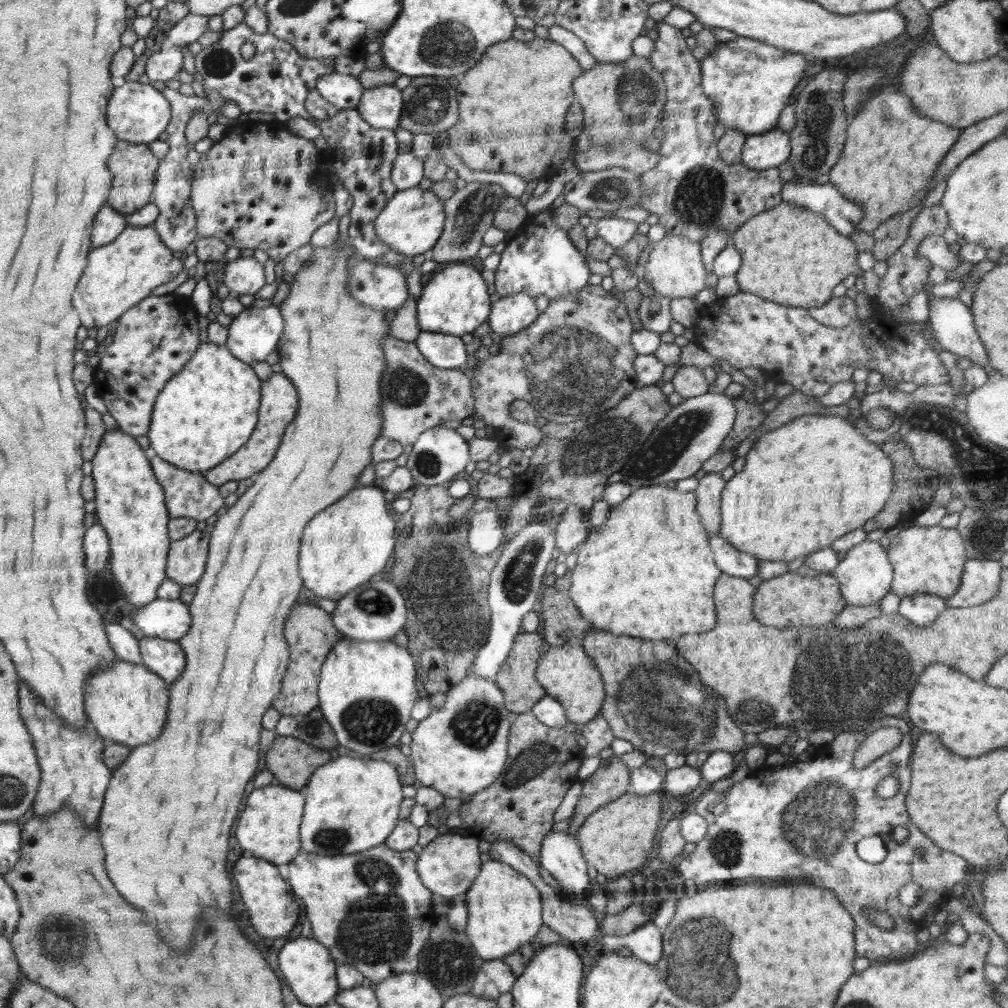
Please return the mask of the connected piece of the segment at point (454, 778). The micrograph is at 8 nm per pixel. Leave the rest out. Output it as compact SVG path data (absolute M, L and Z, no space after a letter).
M469 673L445 692L444 705L418 723L411 733L410 758L419 785L431 786L448 798L472 796L488 788L509 757L509 730L516 715L504 706L504 694L494 678Z

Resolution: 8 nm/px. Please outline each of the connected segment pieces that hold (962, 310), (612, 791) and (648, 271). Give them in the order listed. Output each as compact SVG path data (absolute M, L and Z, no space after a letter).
M936 297L929 302L929 315L926 324L930 326L930 330L936 336L935 344L940 344L944 351L951 352L953 355L968 358L973 364L978 364L988 368L988 358L986 358L986 350L980 342L978 332L975 328L974 317L970 307L967 307L958 297Z
M616 755L601 760L598 769L581 781L582 794L576 803L568 835L576 837L588 816L601 806L627 793L631 769Z
M668 234L654 243L648 261L639 274L658 294L673 299L695 296L706 289L706 276L709 272L703 265L700 243L692 242L685 236Z

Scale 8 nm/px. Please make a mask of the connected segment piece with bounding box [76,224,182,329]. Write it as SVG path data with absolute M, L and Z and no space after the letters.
M153 224L129 226L119 235L107 245L92 249L88 274L76 286L76 312L87 329L100 329L112 320L119 320L128 309L150 296L154 288L168 284L182 272L182 260L174 258L174 252L162 241Z

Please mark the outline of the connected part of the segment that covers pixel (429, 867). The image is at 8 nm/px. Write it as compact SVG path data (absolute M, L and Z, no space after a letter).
M442 831L433 842L424 847L422 853L418 854L416 870L423 886L450 900L456 894L466 892L480 873L483 864L478 842L471 835L465 837L457 832L448 834Z

